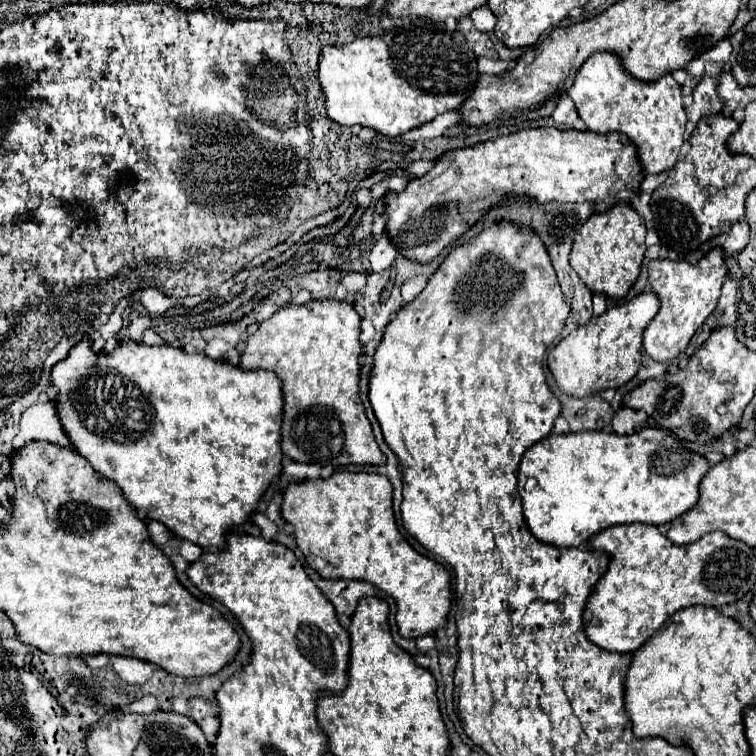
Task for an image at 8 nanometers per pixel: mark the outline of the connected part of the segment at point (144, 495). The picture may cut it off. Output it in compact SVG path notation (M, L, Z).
M88 335L78 341L66 359L58 361L50 373L50 385L56 391L56 411L58 419L70 439L70 445L78 455L84 455L92 469L100 473L104 479L114 481L122 491L126 501L136 509L146 511L146 519L156 519L166 525L176 537L188 539L200 547L224 547L224 535L234 527L248 521L248 517L256 511L256 503L270 485L270 481L282 469L282 451L280 451L280 419L282 419L282 391L280 379L272 371L244 371L236 365L208 359L204 353L188 355L182 349L174 349L168 345L144 345L138 341L118 343L112 353L94 351Z

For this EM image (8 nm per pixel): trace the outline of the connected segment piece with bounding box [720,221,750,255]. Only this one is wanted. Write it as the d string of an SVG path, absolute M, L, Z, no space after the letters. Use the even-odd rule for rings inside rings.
M738 221L728 235L722 235L720 239L726 239L726 251L728 255L736 255L746 243L748 243L748 235L750 235L750 227L746 221Z

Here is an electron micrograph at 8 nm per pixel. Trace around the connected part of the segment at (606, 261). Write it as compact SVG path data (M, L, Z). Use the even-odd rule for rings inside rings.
M620 201L612 209L592 215L580 227L572 245L570 265L592 293L620 299L628 293L628 289L634 285L640 273L640 265L646 251L644 239L646 239L644 219L636 213L636 209L630 203Z

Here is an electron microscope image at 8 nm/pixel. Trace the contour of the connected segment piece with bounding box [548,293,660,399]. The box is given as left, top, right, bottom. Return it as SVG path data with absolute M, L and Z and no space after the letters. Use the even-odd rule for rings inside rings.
M642 293L624 305L592 317L586 325L572 331L548 353L548 369L556 385L570 397L588 397L628 383L642 363L642 333L658 315L660 301L654 293Z

